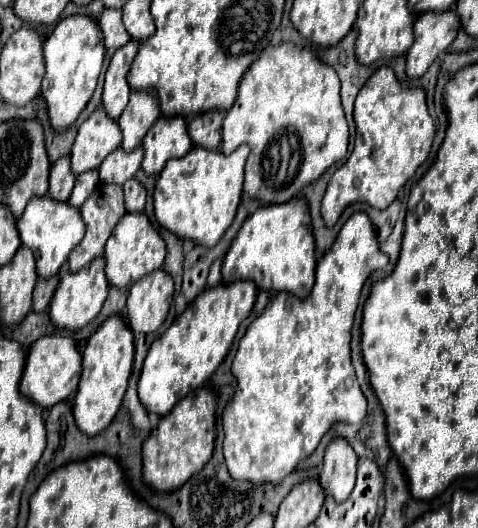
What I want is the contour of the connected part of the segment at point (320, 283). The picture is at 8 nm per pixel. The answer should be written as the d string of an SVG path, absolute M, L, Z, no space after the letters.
M355 212L343 224L331 250L319 260L311 294L305 300L299 300L287 292L279 292L271 298L263 314L249 324L245 336L239 340L231 366L237 380L235 394L223 410L223 452L233 480L247 480L255 486L277 486L297 468L301 460L313 454L335 422L361 422L367 416L367 400L355 378L349 340L361 288L369 274L385 268L387 262L389 258L379 250L377 232L369 216L365 212Z

